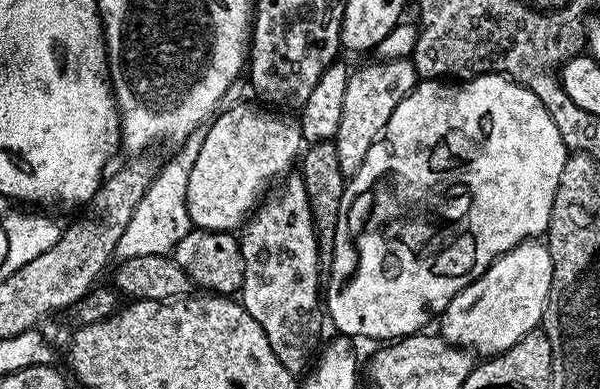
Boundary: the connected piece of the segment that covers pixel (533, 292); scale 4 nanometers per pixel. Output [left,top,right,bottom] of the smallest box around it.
[438,240,553,356]

